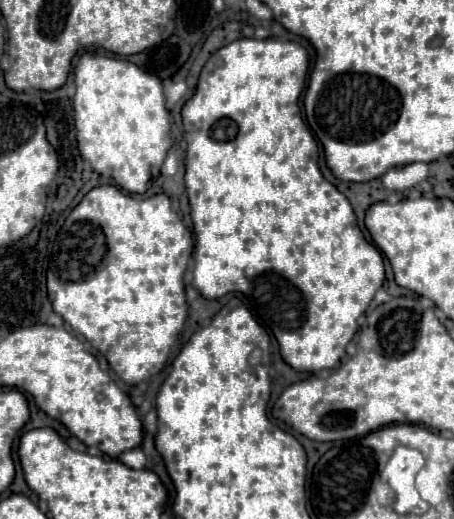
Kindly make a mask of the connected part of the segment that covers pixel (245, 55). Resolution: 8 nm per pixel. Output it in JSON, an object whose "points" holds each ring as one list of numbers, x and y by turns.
{"points":[[272,37,238,39,238,41,218,49,206,61,206,65,200,71,194,95,182,107,182,123,184,123,184,139,188,143,184,183,186,183,190,215,192,215,192,223,194,223,194,231,196,231,192,287,196,287,202,293,202,297,206,297,206,299,218,299,232,291,244,293,252,303,252,311,254,311,258,323,274,333,274,337,280,345,282,359,296,371,316,373,316,371,332,369,334,365,338,365,340,357,346,351,346,345,350,343,350,339,354,337,354,333,358,329,358,325,356,325,358,317,366,311,374,293,382,287,384,261,382,261,380,251,362,237,348,199,332,183,328,183,318,169,318,145,316,145,314,137,310,135,308,127,304,125,300,107,298,107,298,97,304,89,306,71,308,71,308,53,302,45,298,45,294,41,282,41]]}

